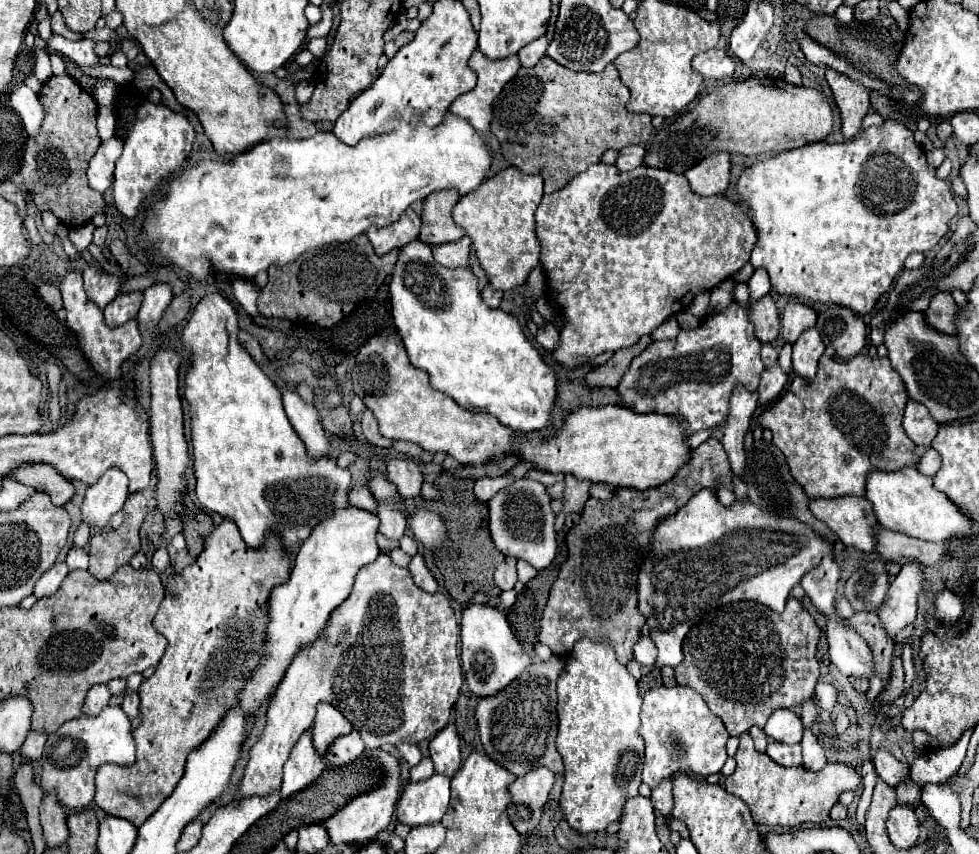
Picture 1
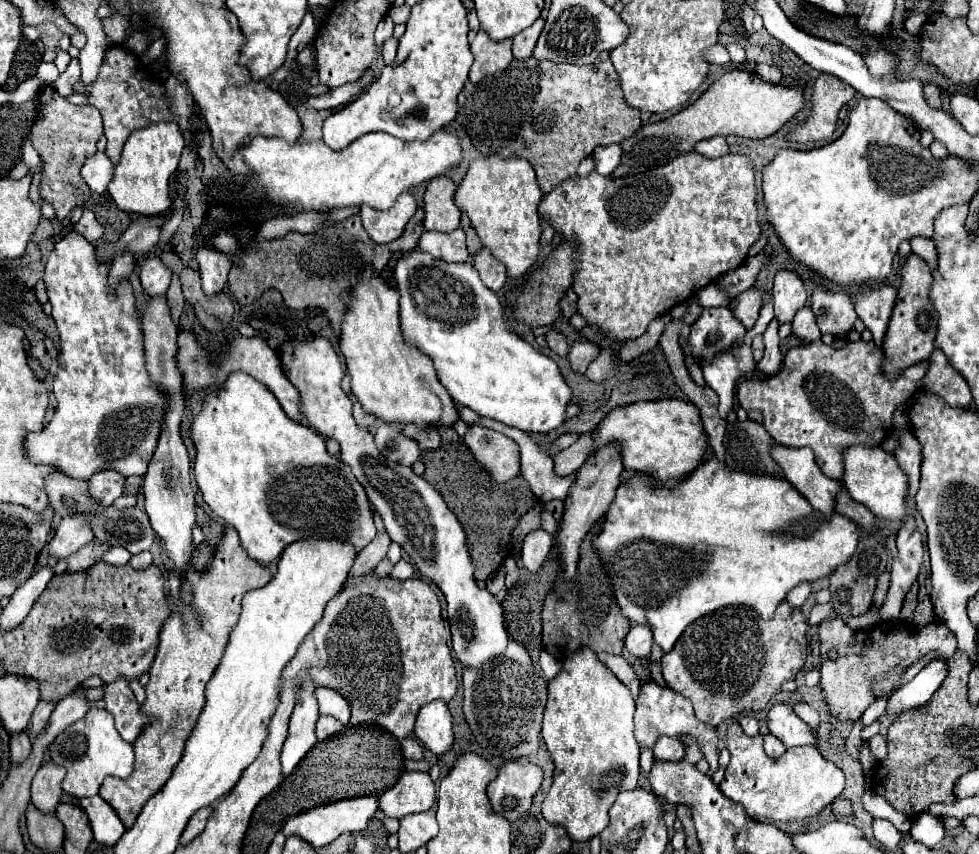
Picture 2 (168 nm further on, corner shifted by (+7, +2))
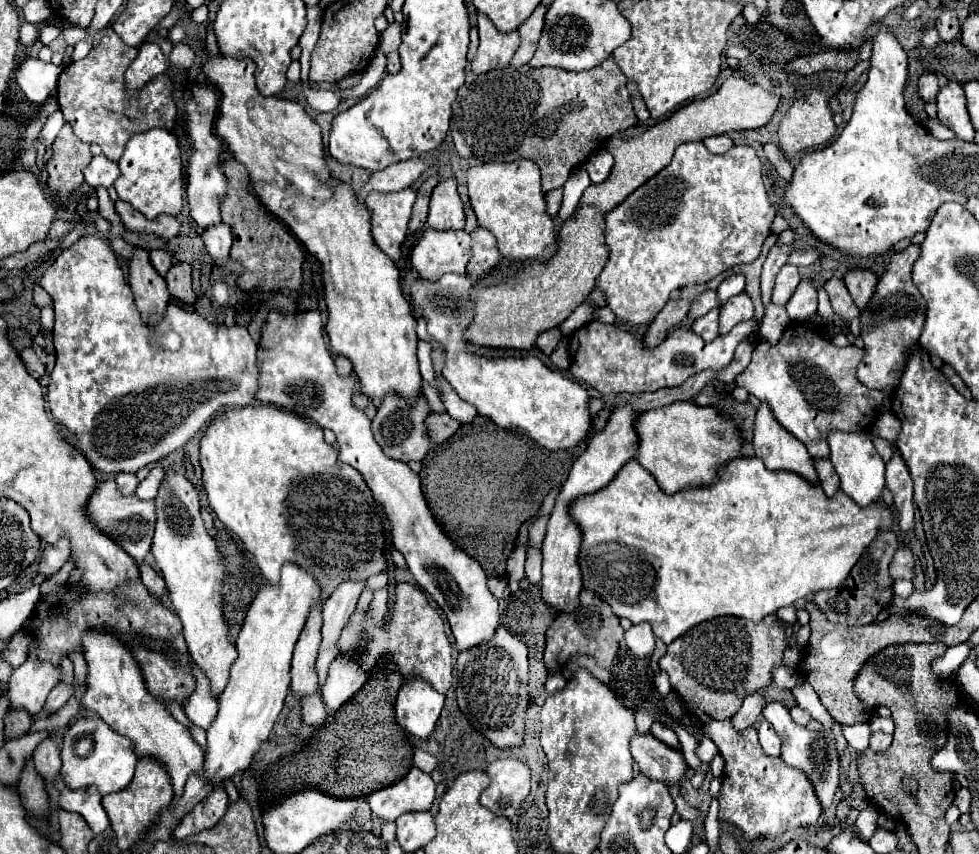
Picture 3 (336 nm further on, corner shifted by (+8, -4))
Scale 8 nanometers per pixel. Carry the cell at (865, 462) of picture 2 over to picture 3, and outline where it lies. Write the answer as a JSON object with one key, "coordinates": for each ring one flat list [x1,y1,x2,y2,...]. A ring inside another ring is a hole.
{"coordinates":[[830,430,828,432,828,446,830,446,830,460,840,476,840,488,860,506,868,506,880,500,884,488,884,460,876,452,872,438,868,432,842,432]]}

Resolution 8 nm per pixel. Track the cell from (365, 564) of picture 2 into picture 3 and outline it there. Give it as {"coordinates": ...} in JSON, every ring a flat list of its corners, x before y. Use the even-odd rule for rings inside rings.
{"coordinates":[[346,580,336,588,336,592,324,604,324,612,322,612,322,618,324,618,322,644,320,644,318,658,316,658,318,688,324,686,330,662,336,656,336,644,338,644,338,638,340,638,340,632,348,624,348,618,352,616,352,612,356,608,356,602,358,602,358,596,360,596,362,588,364,588,364,582]]}

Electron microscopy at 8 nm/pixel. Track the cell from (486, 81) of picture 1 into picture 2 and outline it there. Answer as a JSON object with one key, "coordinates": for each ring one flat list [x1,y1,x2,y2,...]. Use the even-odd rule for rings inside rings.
{"coordinates":[[481,30,477,32,475,40,471,42,471,52,475,56,475,62,473,62,471,72,469,72,469,80,473,84,481,82,485,76,493,76,497,72,503,72,513,60,511,40,493,42]]}

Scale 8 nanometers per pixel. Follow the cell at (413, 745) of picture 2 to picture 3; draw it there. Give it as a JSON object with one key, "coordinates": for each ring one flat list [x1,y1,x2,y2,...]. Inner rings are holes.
{"coordinates":[[414,750,414,766,424,772,432,772,438,768,438,760,424,750]]}

